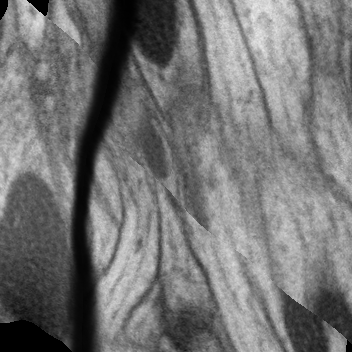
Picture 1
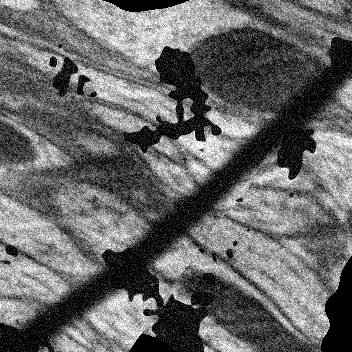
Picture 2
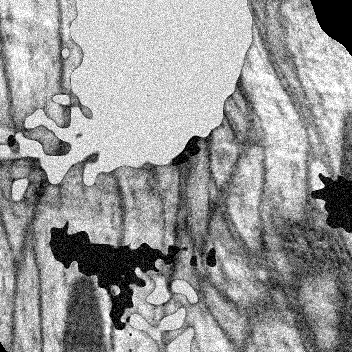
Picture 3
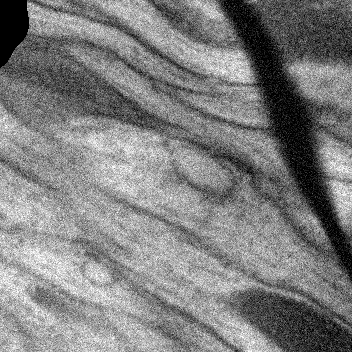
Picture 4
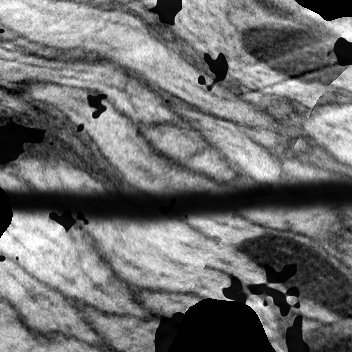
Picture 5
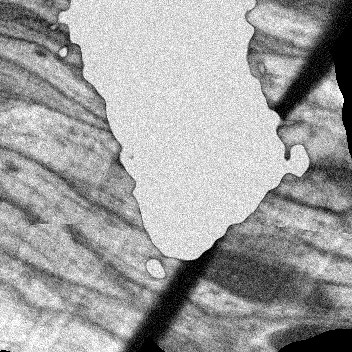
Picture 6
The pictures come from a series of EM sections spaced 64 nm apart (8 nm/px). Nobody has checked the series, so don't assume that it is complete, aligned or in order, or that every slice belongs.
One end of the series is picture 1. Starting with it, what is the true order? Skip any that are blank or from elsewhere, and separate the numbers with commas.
1, 2, 3, 4, 5, 6

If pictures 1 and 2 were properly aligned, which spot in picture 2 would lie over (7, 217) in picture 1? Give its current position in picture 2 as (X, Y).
(228, 37)

